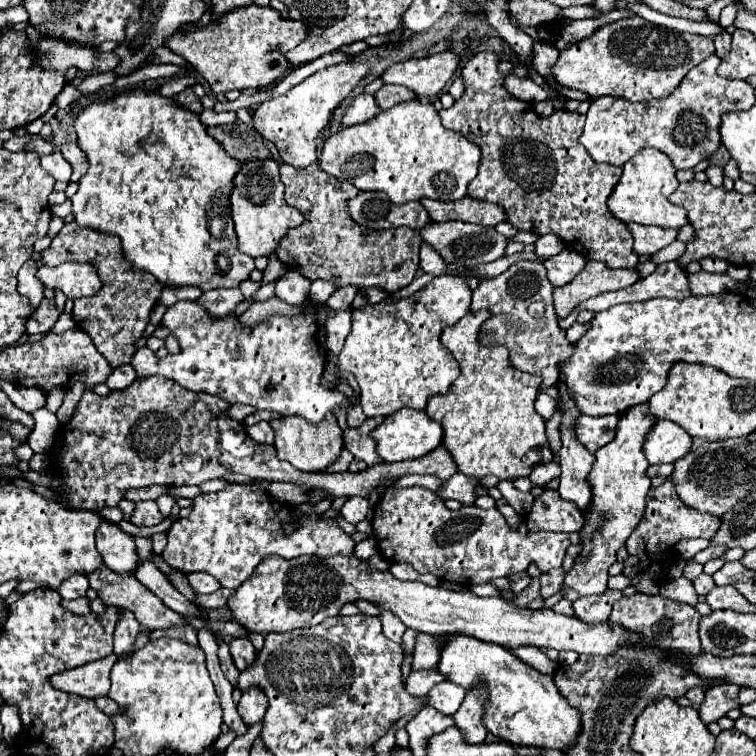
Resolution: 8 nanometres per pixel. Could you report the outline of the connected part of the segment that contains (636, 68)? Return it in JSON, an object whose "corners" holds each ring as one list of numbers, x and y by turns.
{"corners":[[637,15,619,19,597,29,591,37,577,41,559,53,553,75,569,89,579,89,589,97,617,97,629,103,661,99,679,87,683,77,699,65,705,55,713,55,711,37,679,33,675,29,659,27]]}

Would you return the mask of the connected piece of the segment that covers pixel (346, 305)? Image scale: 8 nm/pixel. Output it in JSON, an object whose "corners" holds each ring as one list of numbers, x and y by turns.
{"corners":[[347,285,347,287,339,287,333,297,329,297,329,305,337,311,349,311,351,305,353,305,353,299,355,299,355,293,359,291,359,287,353,287,353,285]]}

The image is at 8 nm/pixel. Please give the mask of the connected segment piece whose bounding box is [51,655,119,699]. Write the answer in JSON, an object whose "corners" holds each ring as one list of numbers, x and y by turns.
{"corners":[[109,655,105,659,97,659,93,663,87,663,83,667,77,669,69,669,65,673,59,673,55,677,51,677,51,683,55,685,55,689,61,691,69,691,81,697,101,697,109,693,109,673,111,667,115,665,119,657,117,655]]}

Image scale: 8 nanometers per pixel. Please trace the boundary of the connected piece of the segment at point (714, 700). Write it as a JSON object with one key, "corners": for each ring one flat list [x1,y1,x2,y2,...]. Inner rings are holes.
{"corners":[[717,685,717,687,707,689,705,699,699,707,701,721,705,725,709,725,709,723,721,719,729,709,737,707,739,705,737,693,739,693,739,689,735,685]]}

